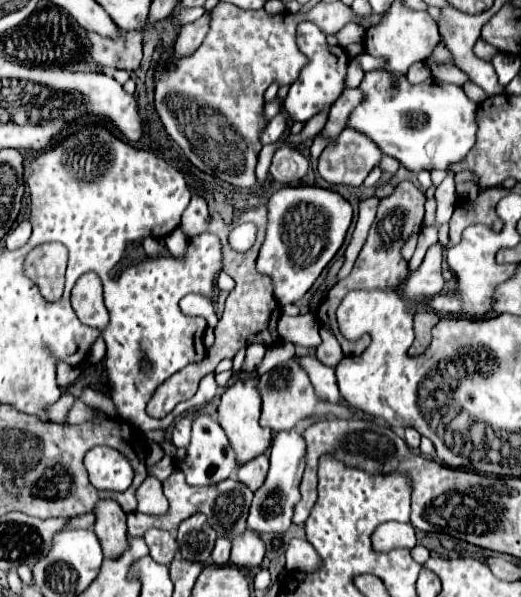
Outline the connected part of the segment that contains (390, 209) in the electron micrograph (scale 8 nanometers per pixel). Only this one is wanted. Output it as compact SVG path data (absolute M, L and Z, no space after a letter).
M410 181L398 183L396 189L388 197L380 199L376 223L370 227L368 239L354 263L352 273L346 279L342 279L340 283L336 283L330 289L330 293L326 295L326 299L320 303L320 307L316 309L316 321L322 327L328 327L336 335L345 355L360 355L371 343L371 337L369 334L364 334L358 341L351 342L338 333L340 331L338 323L336 323L338 303L344 299L344 293L348 293L348 291L354 291L354 289L396 289L408 277L408 263L400 255L400 249L404 247L406 239L412 233L418 233L418 229L422 229L424 203L426 203L424 193L418 187L414 187Z

